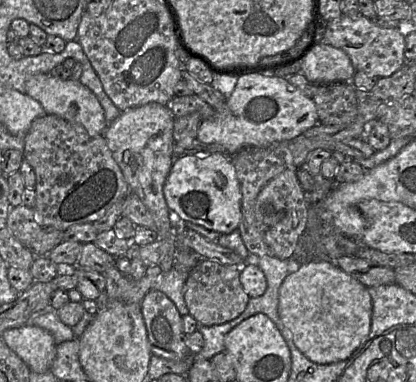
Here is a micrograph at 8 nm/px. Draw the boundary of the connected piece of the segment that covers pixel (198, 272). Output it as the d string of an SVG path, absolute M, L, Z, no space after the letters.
M202 260L188 273L184 285L184 300L189 314L200 325L213 326L227 323L247 307L250 297L240 282L241 268L222 264L215 260Z

